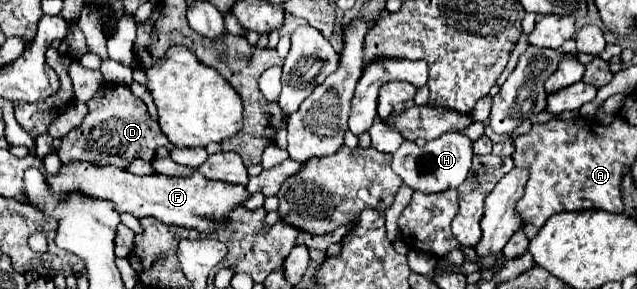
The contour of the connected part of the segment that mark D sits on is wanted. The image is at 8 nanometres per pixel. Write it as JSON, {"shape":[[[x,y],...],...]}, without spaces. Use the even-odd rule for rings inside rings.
{"shape":[[[101,85],[101,89],[87,101],[89,113],[79,127],[71,129],[63,139],[57,155],[63,163],[89,161],[97,165],[117,165],[125,167],[133,159],[151,161],[155,157],[155,147],[169,143],[167,137],[159,133],[159,123],[151,119],[147,105],[135,97],[127,85]]]}

